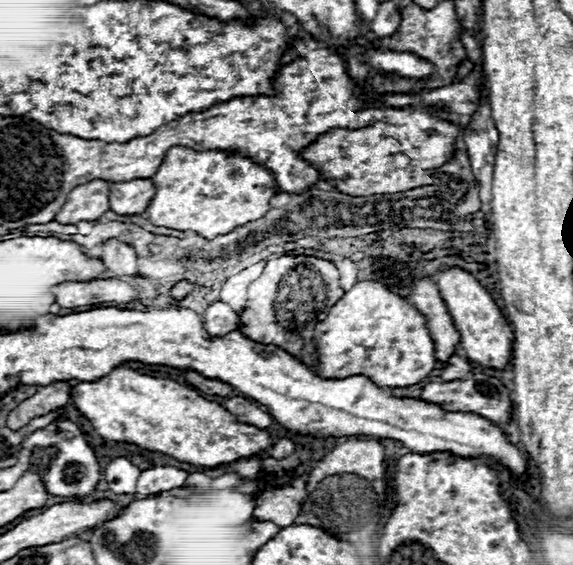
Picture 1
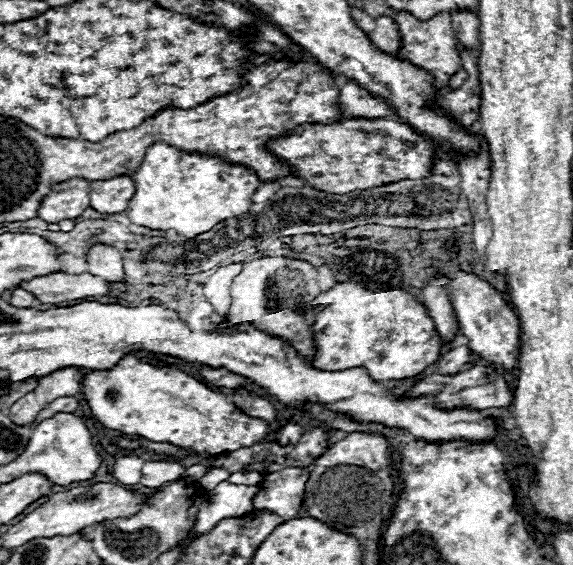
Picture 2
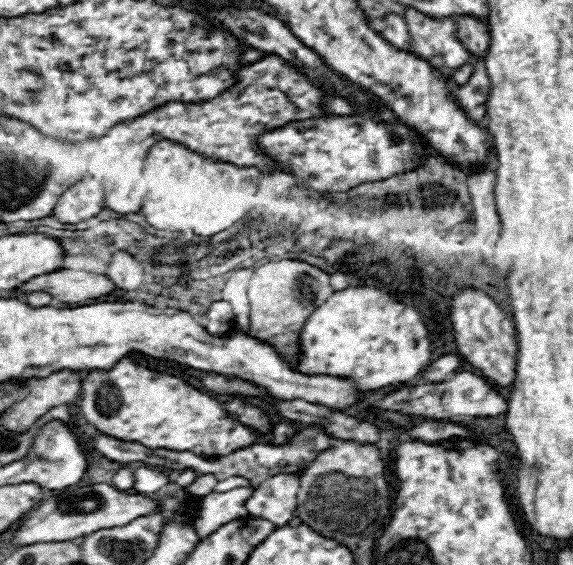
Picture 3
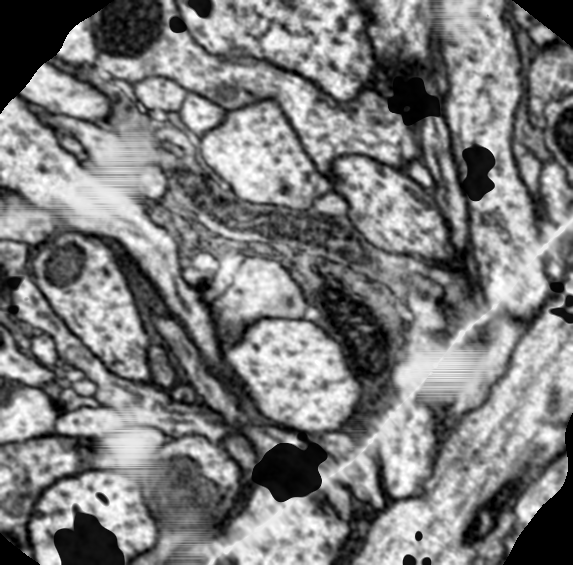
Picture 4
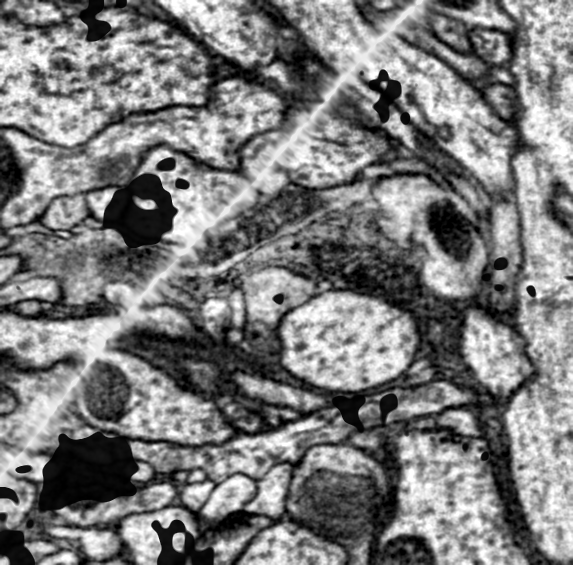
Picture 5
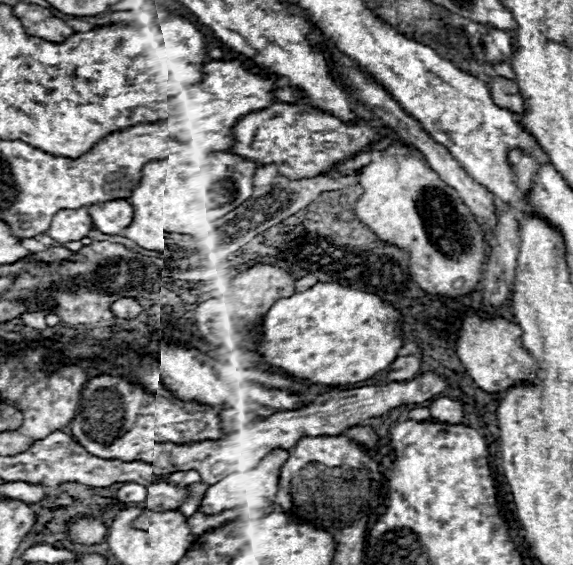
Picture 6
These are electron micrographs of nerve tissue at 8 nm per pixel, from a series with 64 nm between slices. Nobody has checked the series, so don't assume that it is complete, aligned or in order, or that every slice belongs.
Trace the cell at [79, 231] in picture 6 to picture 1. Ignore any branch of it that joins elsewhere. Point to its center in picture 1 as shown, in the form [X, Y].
[88, 202]

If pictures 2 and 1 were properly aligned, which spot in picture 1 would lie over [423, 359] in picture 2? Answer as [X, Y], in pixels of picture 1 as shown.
[418, 369]

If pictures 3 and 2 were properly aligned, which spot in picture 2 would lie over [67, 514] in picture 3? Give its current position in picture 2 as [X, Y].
[72, 510]

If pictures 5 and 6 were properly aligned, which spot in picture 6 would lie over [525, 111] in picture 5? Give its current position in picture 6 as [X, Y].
[518, 100]

